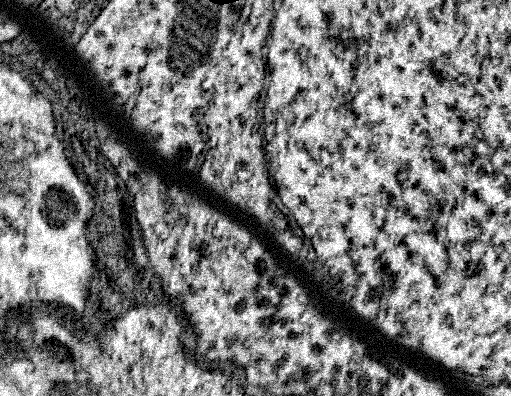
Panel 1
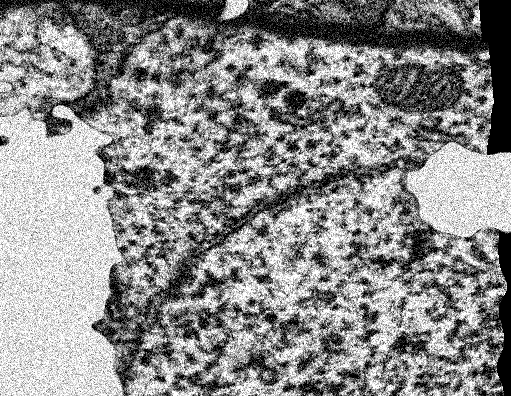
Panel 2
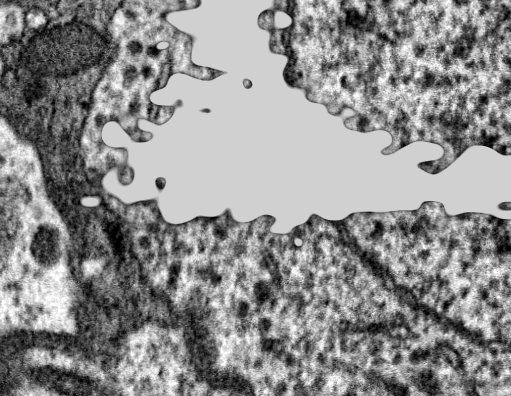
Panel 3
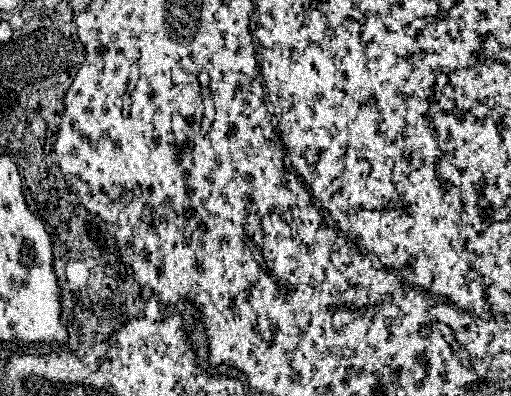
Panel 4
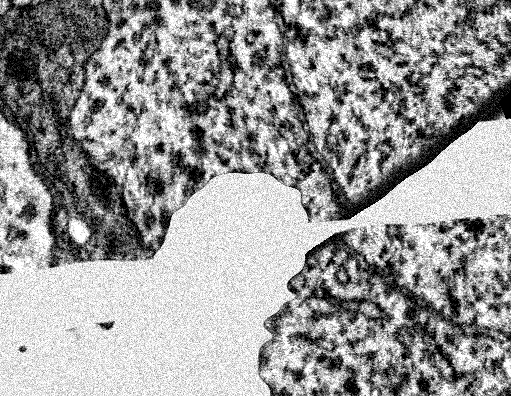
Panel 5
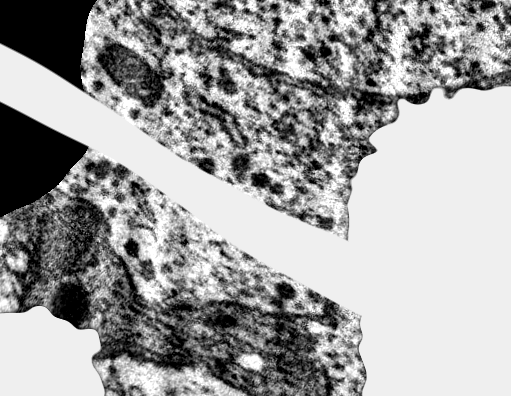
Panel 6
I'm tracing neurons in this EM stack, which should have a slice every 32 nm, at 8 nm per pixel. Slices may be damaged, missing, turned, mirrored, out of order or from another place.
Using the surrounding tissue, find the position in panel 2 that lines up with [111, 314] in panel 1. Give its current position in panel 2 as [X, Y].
[76, 18]

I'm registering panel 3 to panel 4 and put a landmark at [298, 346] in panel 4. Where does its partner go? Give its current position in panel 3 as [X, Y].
[305, 359]

